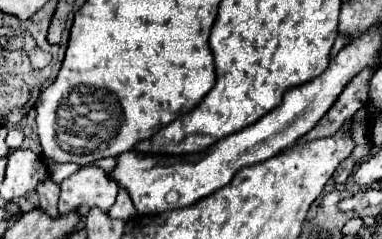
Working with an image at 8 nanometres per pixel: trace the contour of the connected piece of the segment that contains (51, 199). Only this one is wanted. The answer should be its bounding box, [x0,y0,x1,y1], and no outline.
[37,177,59,217]

